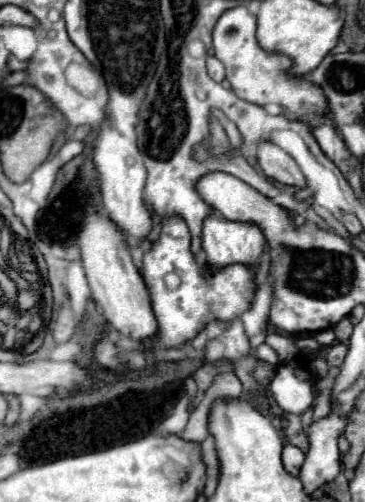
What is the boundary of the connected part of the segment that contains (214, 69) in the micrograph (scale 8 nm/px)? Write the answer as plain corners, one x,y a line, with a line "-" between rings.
208,57
208,59
206,59
206,69
208,69
208,75
210,75
214,81
218,81
218,83
224,81
224,65
222,65
216,57

